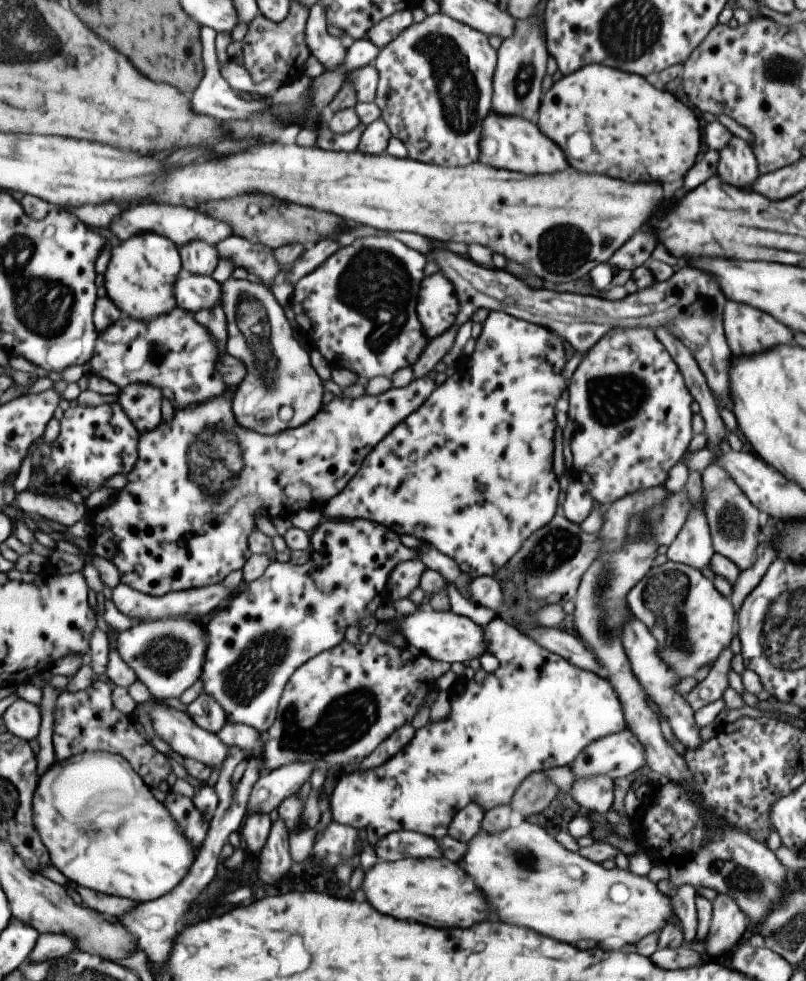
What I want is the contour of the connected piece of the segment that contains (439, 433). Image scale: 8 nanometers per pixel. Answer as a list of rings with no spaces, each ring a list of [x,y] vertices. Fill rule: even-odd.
[[[489,312],[487,320],[483,322],[483,330],[475,340],[472,353],[462,359],[455,372],[433,389],[431,394],[428,394],[427,398],[411,414],[407,415],[407,418],[398,422],[389,433],[381,438],[373,450],[363,458],[362,465],[347,482],[345,488],[321,508],[323,516],[341,520],[353,520],[361,517],[367,521],[376,522],[377,525],[391,530],[392,533],[399,534],[409,543],[428,544],[435,550],[439,550],[441,554],[451,558],[469,579],[479,578],[479,576],[495,577],[497,570],[503,567],[509,558],[519,550],[523,541],[530,534],[539,530],[541,526],[545,526],[557,512],[559,488],[556,476],[551,471],[554,451],[553,434],[556,426],[553,411],[555,402],[561,398],[562,391],[568,385],[568,381],[561,377],[561,370],[567,359],[563,343],[557,337],[556,334],[551,334],[551,331],[547,332],[541,326],[517,320],[504,312]]]

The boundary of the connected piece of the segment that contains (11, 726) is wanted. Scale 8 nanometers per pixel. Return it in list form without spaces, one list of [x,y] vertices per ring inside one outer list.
[[[23,699],[15,700],[2,713],[6,729],[21,740],[37,738],[39,731],[39,708]]]

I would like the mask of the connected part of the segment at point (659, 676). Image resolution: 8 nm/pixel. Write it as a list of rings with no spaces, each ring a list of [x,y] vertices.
[[[631,618],[629,622],[623,624],[623,634],[621,634],[623,650],[629,660],[631,672],[634,674],[637,682],[641,685],[645,694],[651,698],[651,702],[659,708],[661,716],[667,720],[671,727],[671,732],[681,742],[685,748],[695,748],[702,742],[699,738],[699,729],[695,726],[693,713],[689,708],[685,696],[680,695],[675,690],[675,685],[679,678],[665,666],[656,652],[656,640],[649,634],[647,627],[639,622],[638,618]]]

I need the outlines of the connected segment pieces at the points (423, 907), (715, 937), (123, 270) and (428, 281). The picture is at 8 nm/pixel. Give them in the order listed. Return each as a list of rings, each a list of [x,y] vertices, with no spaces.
[[[404,858],[397,862],[377,860],[371,868],[363,871],[361,890],[379,914],[387,914],[397,920],[421,922],[439,928],[469,928],[471,924],[489,918],[489,910],[471,884],[461,865],[441,858]]]
[[[717,895],[711,901],[712,912],[708,933],[703,940],[703,948],[713,956],[713,960],[721,961],[738,944],[741,934],[747,926],[745,914],[733,898]]]
[[[143,232],[143,234],[133,234],[127,240],[119,240],[115,247],[111,247],[109,262],[106,270],[103,272],[104,289],[106,297],[113,302],[115,308],[121,315],[134,318],[135,320],[151,320],[159,318],[159,314],[169,314],[176,307],[171,286],[181,270],[180,258],[177,256],[177,248],[163,236],[157,236],[153,232]]]
[[[439,271],[423,277],[420,284],[418,302],[421,306],[416,305],[416,315],[422,334],[429,340],[451,328],[459,310],[459,302],[451,282]]]

